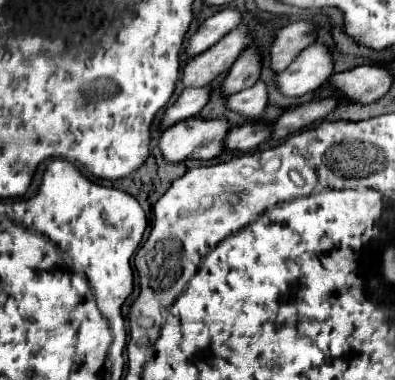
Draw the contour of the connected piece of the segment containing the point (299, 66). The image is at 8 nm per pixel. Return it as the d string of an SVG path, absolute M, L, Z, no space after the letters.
M323 43L307 47L283 73L275 77L281 93L287 97L301 97L317 91L335 73L335 61Z

